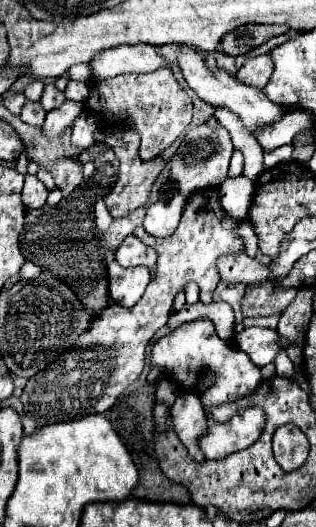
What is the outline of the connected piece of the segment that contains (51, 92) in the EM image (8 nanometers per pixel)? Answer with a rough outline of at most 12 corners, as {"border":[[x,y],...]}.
{"border":[[54,84],[44,88],[40,104],[46,112],[60,108],[64,92]]}

